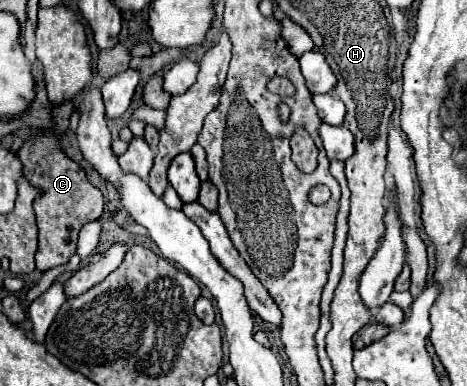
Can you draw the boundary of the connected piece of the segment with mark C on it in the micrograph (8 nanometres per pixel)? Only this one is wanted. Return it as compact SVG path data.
M72 101L64 105L56 105L52 111L52 127L46 129L38 137L26 139L22 149L18 149L18 157L24 163L24 177L28 183L42 191L42 195L34 201L34 213L38 223L38 251L36 251L36 269L48 271L56 265L64 265L76 253L78 231L90 223L100 219L104 201L98 187L94 187L84 169L74 163L62 149L60 137L68 131L68 119L72 115Z

